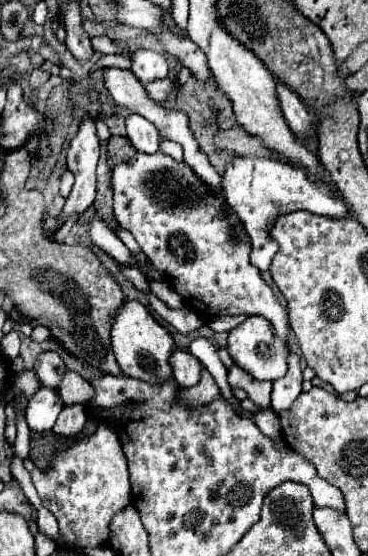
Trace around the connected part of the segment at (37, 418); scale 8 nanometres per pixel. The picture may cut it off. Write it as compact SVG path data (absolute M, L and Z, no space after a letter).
M39 388L39 392L35 392L27 404L25 418L33 432L45 432L53 428L61 410L63 400L51 388Z

